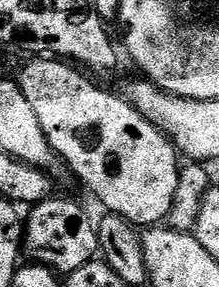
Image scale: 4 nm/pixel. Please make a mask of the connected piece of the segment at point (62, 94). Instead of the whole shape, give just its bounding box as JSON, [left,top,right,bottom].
[17,56,181,228]

